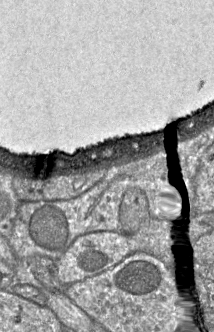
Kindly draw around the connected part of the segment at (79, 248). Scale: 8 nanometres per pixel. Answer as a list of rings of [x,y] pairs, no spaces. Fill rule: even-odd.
[[[101,231],[81,235],[56,260],[57,278],[63,286],[84,281],[113,268],[132,253],[129,236],[121,232]]]

